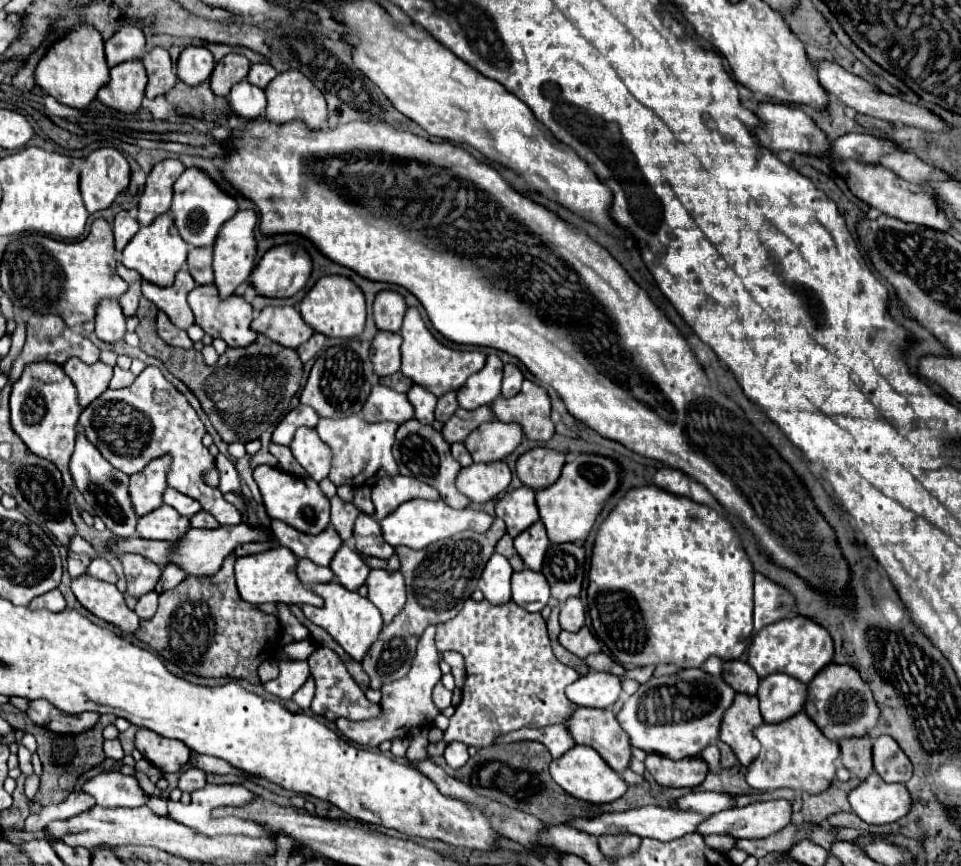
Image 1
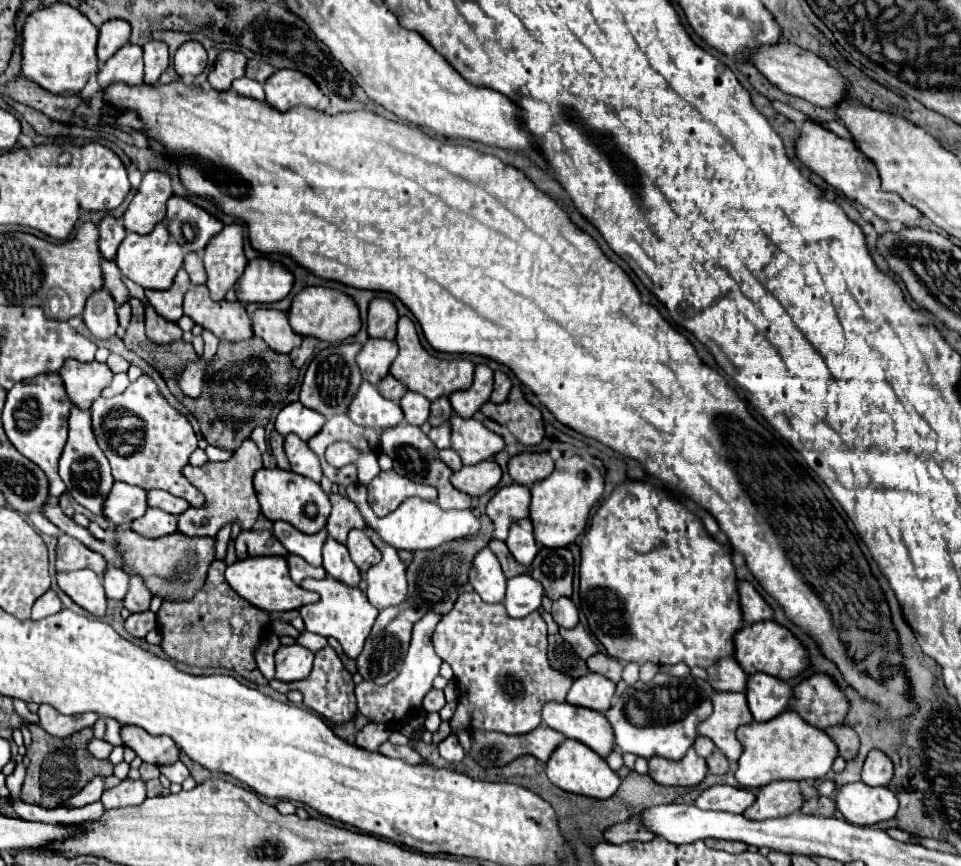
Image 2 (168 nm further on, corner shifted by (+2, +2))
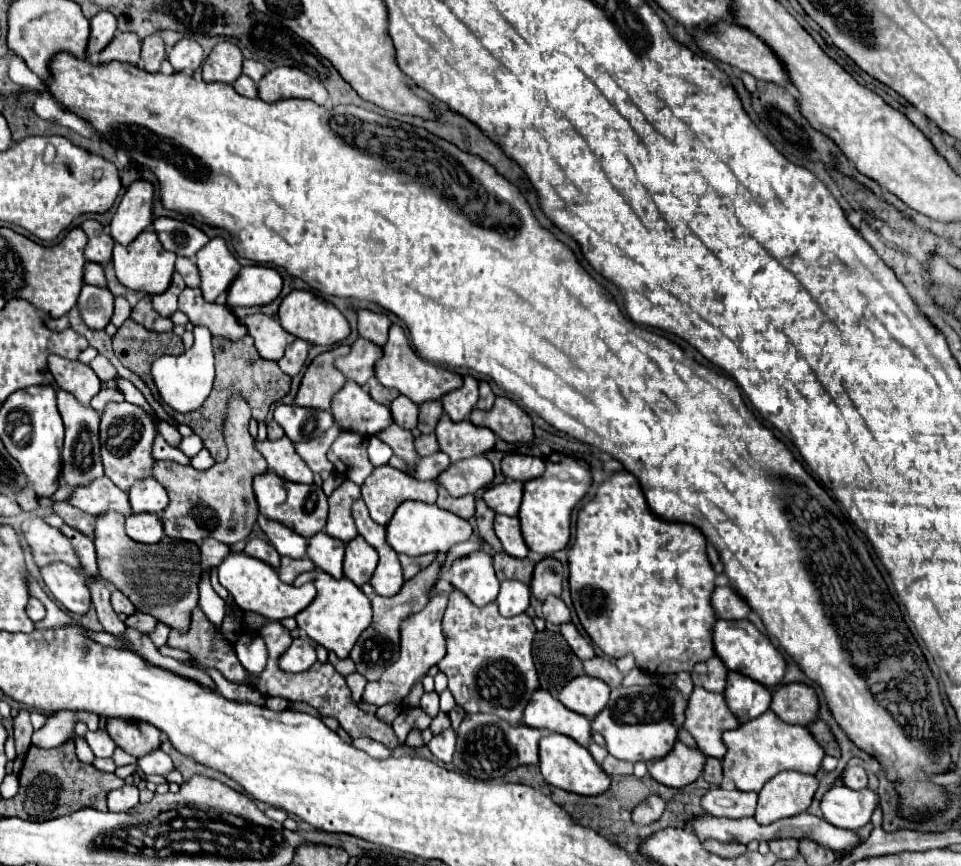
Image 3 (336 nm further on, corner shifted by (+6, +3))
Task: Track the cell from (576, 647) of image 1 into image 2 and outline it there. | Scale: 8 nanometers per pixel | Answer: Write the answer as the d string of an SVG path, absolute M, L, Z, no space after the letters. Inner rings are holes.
M576 625L572 629L564 629L560 627L560 635L574 647L574 651L582 657L588 659L590 655L598 653L598 645L594 643L594 639L586 633L586 629L582 625Z

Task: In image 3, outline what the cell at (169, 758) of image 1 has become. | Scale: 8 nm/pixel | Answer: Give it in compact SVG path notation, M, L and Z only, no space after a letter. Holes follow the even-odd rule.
M108 718L106 728L116 746L136 758L142 758L148 750L158 750L162 744L162 732L146 722Z

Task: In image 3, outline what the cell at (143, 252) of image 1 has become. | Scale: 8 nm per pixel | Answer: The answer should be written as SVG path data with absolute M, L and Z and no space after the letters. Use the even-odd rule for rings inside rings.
M144 230L132 244L128 246L114 246L114 270L116 270L116 278L132 290L142 290L146 294L160 294L170 286L172 274L174 274L174 262L176 262L176 254L164 250L164 246L160 246L160 240L156 236L154 230Z

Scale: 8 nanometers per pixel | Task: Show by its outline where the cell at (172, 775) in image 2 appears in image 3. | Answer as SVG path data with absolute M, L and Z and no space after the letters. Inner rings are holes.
M156 750L156 752L150 752L150 754L142 756L138 760L138 766L144 774L160 774L160 776L166 776L168 772L174 770L174 764L172 764L170 756L162 750Z

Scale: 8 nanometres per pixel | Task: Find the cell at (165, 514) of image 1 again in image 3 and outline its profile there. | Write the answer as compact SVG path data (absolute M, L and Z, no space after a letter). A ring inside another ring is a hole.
M130 514L126 518L126 534L144 544L156 544L164 538L164 524L158 514Z

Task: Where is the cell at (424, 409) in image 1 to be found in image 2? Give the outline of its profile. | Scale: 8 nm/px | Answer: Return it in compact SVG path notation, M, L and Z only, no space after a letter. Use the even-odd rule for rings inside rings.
M408 391L402 401L400 401L400 407L402 407L402 413L404 413L404 419L410 423L410 425L422 425L428 415L430 415L430 401L424 399L422 395L418 393L412 393Z

